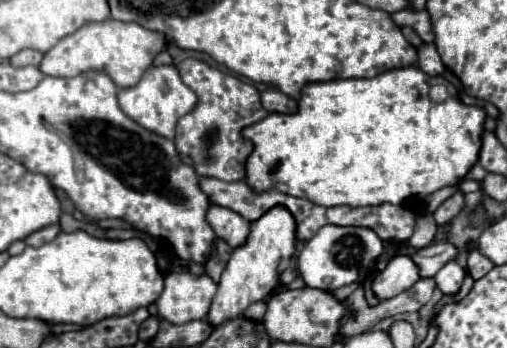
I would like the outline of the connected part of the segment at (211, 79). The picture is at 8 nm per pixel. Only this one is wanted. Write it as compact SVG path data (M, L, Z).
M184 60L178 66L178 72L184 84L198 96L196 108L178 120L174 138L178 154L192 156L198 176L212 176L226 182L244 180L244 162L252 152L252 142L242 138L240 130L268 116L268 110L262 108L258 90L252 84L198 60Z

